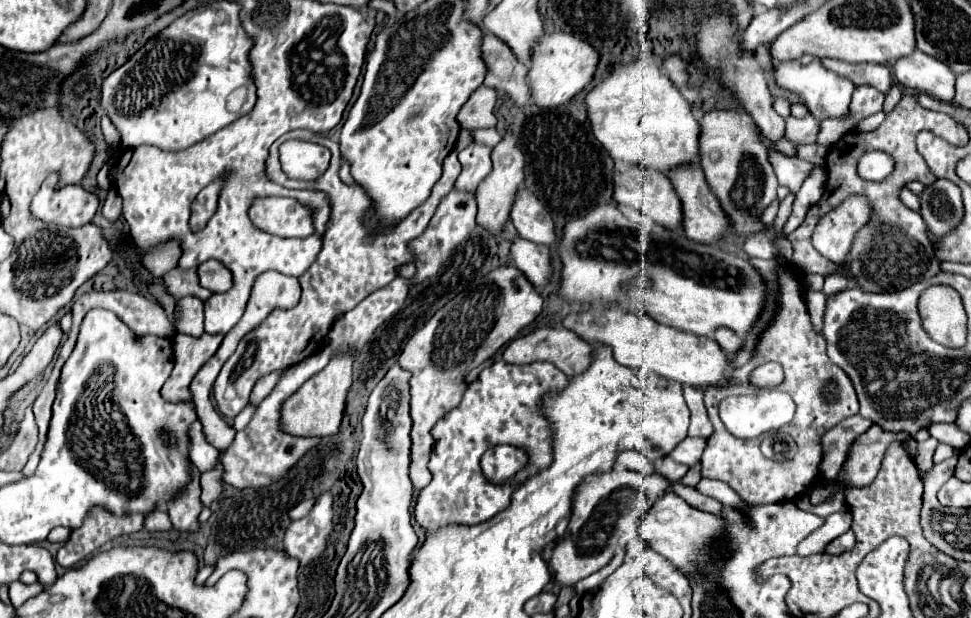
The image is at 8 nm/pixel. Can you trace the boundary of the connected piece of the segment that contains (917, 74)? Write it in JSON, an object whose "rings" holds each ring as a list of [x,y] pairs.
{"rings":[[[919,50],[909,56],[901,56],[895,64],[895,80],[911,90],[925,92],[943,102],[953,100],[955,76],[937,58],[931,58]]]}

